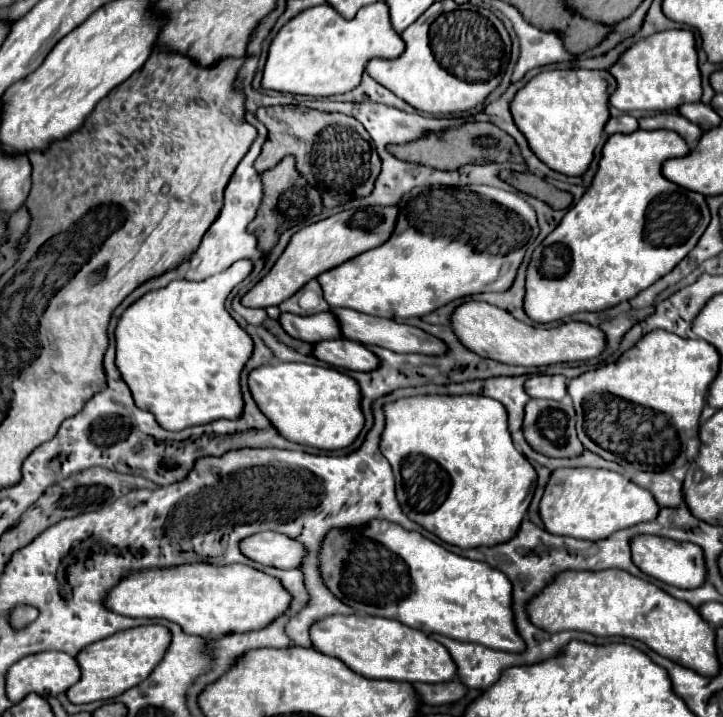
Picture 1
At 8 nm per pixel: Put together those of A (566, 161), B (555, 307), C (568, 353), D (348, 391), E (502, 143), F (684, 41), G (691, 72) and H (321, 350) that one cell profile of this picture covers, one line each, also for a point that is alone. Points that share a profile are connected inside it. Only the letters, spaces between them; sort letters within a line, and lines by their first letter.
A
B
C
D
E
F G
H

